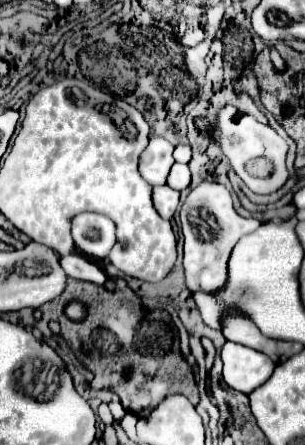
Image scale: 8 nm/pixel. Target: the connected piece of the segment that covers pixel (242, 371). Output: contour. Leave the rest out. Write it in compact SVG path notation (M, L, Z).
M226 342L222 346L222 362L224 362L224 380L230 388L250 394L254 388L262 386L274 370L274 362L248 346Z

